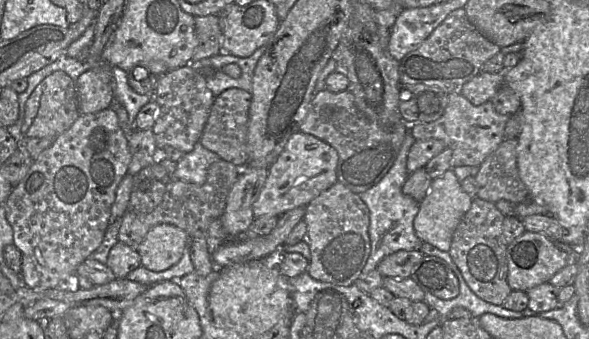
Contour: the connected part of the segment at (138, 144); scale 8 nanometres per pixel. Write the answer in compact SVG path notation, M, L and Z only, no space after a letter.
M134 129L128 133L127 140L131 153L128 174L134 176L143 168L150 167L155 162L154 154L157 146L151 129Z

